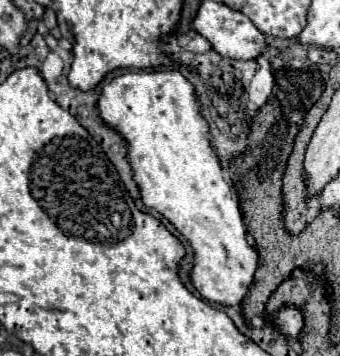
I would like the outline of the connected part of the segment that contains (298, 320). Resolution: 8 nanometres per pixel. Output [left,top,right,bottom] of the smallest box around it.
[275,306,303,340]

